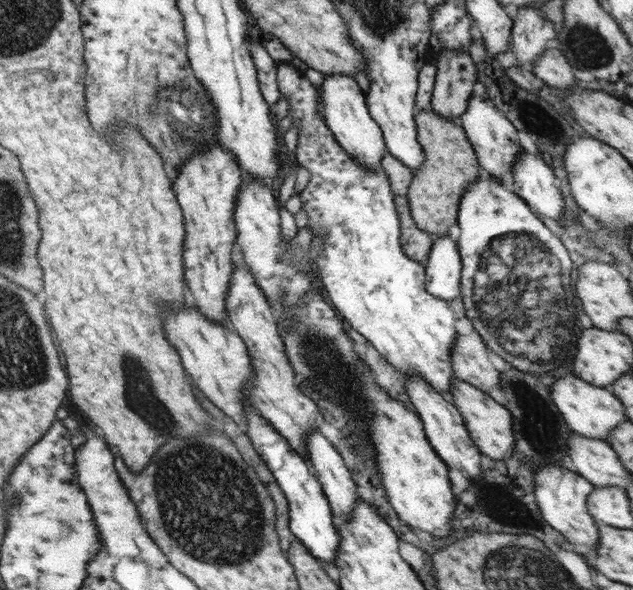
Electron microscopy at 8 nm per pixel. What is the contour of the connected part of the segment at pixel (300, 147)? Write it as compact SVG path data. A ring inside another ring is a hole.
M278 63L275 67L278 90L289 104L291 121L300 127L295 151L297 166L306 168L311 174L299 196L301 210L308 215L307 227L310 228L310 233L313 237L324 239L324 256L313 263L323 286L322 292L346 325L370 341L388 364L395 366L405 376L423 376L435 391L449 400L451 382L455 378L450 354L459 334L455 327L455 314L445 300L427 292L425 265L410 260L403 252L397 208L384 169L381 166L375 171L365 169L338 144L318 112L316 88L304 73L290 63Z

